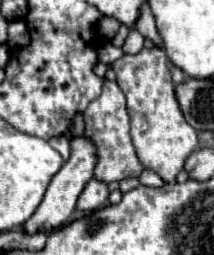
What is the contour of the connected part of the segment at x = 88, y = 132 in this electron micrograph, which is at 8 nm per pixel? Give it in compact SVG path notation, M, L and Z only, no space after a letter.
M105 81L105 89L103 93L89 103L89 107L83 113L85 117L85 137L93 139L97 145L97 167L95 167L95 177L111 183L111 181L121 181L125 177L137 177L143 167L139 163L139 159L135 157L135 149L129 137L129 115L125 109L125 95L119 89L117 83L113 81Z

